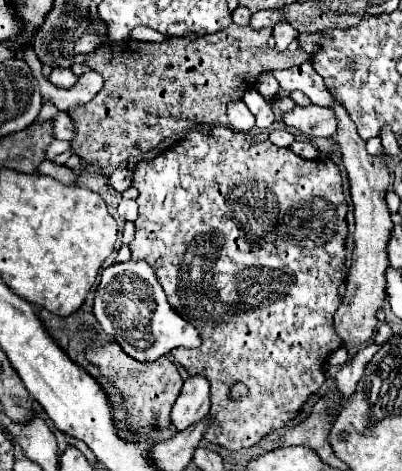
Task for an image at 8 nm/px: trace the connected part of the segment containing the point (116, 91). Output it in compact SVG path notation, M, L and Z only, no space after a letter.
M232 23L220 33L214 33L210 37L198 37L194 41L174 37L164 39L162 43L140 43L128 39L124 43L106 41L98 45L96 51L86 55L84 65L104 77L104 89L88 105L68 109L68 115L76 127L76 135L70 141L72 151L80 155L84 165L98 165L100 169L106 169L130 161L130 157L138 157L156 149L164 139L172 135L182 135L196 127L214 125L218 117L226 113L226 103L242 99L248 89L254 89L256 79L264 71L288 69L308 61L310 53L302 49L278 51L276 47L270 47L270 37L272 29L254 31L252 27L240 27Z

